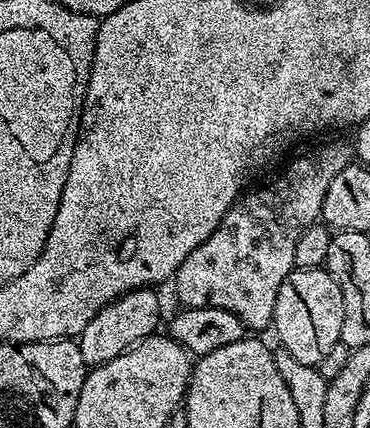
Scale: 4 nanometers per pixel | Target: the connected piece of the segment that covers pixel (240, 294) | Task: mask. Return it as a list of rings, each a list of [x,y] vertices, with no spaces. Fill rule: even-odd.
[[[350,143],[323,144],[288,166],[287,188],[252,187],[244,191],[217,230],[175,271],[173,285],[180,305],[229,310],[229,314],[241,318],[244,329],[270,329],[275,318],[277,290],[281,290],[281,282],[296,269],[293,253],[297,250],[297,238],[322,217],[329,182],[352,160]]]

